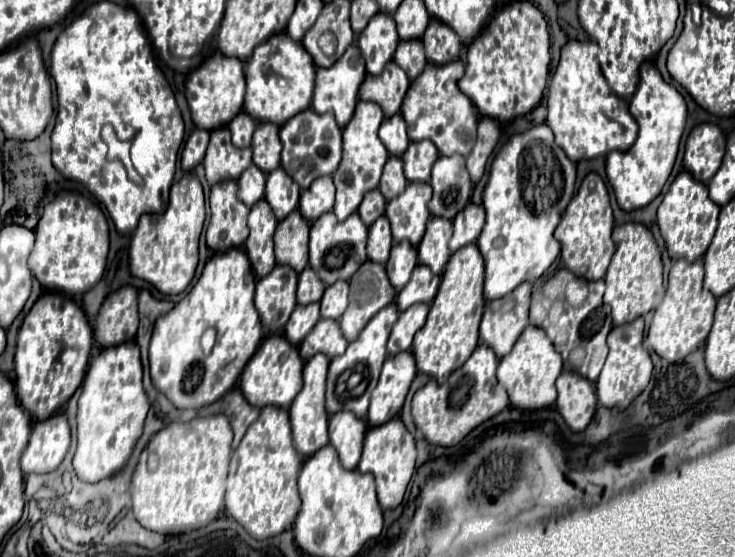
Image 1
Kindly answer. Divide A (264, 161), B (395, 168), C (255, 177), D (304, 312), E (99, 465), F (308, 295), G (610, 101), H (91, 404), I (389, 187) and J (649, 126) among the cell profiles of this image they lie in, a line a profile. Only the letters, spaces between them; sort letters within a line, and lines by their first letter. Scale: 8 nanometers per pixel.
A
B I
C
D
E H
F
G
J

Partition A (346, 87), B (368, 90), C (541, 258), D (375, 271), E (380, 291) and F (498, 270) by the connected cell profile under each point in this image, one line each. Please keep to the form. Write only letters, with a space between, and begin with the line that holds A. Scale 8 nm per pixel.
A
B
C F
D E

